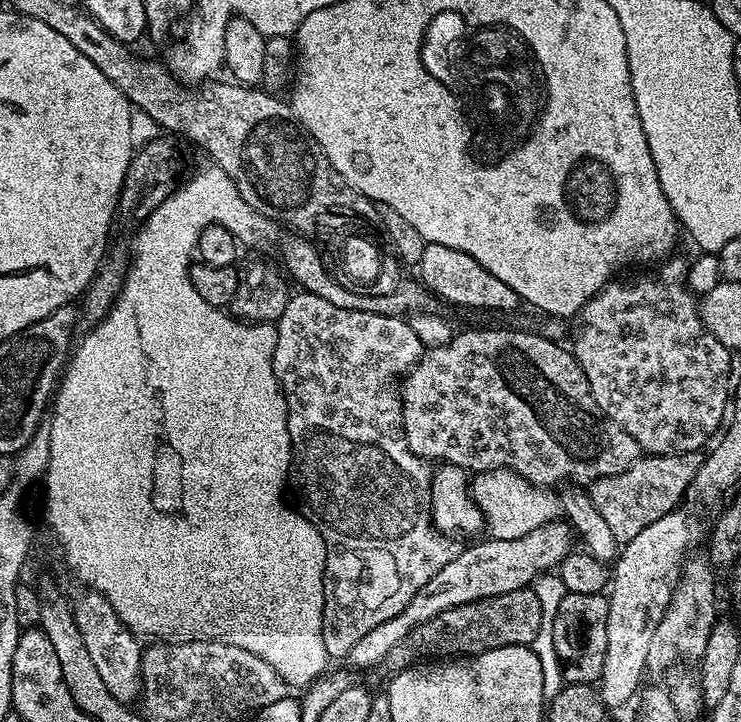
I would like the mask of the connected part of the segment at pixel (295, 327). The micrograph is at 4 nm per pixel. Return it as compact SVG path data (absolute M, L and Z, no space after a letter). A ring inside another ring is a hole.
M303 290L292 295L274 327L278 342L272 365L288 403L294 472L300 475L303 507L323 534L328 551L322 642L326 642L329 657L344 658L374 626L382 626L398 615L441 567L439 563L424 564L432 552L431 544L438 539L430 523L434 468L414 453L404 460L406 450L400 450L405 440L404 414L392 405L398 400L398 381L416 367L426 347L407 319L340 309L326 298ZM380 450L390 454L390 464L388 458L380 458Z

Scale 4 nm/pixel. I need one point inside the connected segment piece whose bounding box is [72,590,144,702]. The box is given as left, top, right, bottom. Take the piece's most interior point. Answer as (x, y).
(118, 657)

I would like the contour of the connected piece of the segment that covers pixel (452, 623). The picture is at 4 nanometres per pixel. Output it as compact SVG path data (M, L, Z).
M531 587L458 605L413 629L401 644L394 646L387 658L386 668L389 668L389 673L395 674L402 668L415 665L421 658L456 658L461 654L471 658L479 652L502 646L528 644L537 639L541 622L542 610Z

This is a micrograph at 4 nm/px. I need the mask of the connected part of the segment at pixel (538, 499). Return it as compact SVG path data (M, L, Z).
M509 468L477 473L471 479L469 492L483 512L487 535L494 539L524 538L545 524L553 523L564 512L555 491L532 484Z

